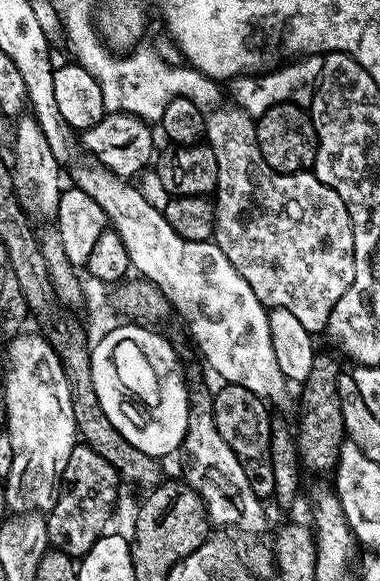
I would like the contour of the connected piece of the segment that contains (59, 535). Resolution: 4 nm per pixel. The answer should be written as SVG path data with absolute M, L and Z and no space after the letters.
M78 443L70 451L70 463L66 467L63 488L47 514L48 540L63 553L77 559L94 547L96 540L109 528L108 516L112 513L112 504L116 501L116 484L122 481L115 467L106 463L106 459L87 443Z

